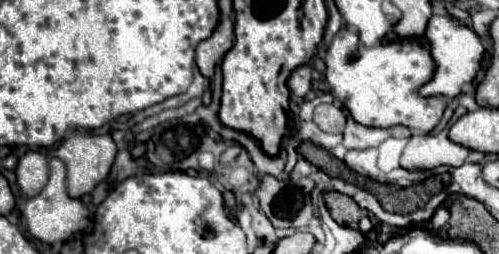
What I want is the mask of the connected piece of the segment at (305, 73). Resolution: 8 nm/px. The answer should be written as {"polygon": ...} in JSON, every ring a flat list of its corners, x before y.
{"polygon":[[299,66,291,72,289,80,287,80,287,88,293,96,297,98,305,98,305,94,311,88,311,66]]}

